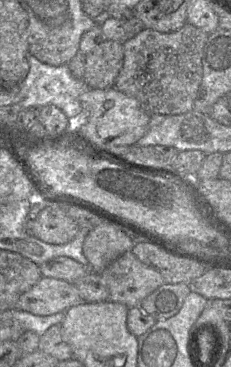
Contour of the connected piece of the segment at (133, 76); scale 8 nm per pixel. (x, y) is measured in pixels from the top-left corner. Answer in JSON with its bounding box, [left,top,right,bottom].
[113,23,207,115]

